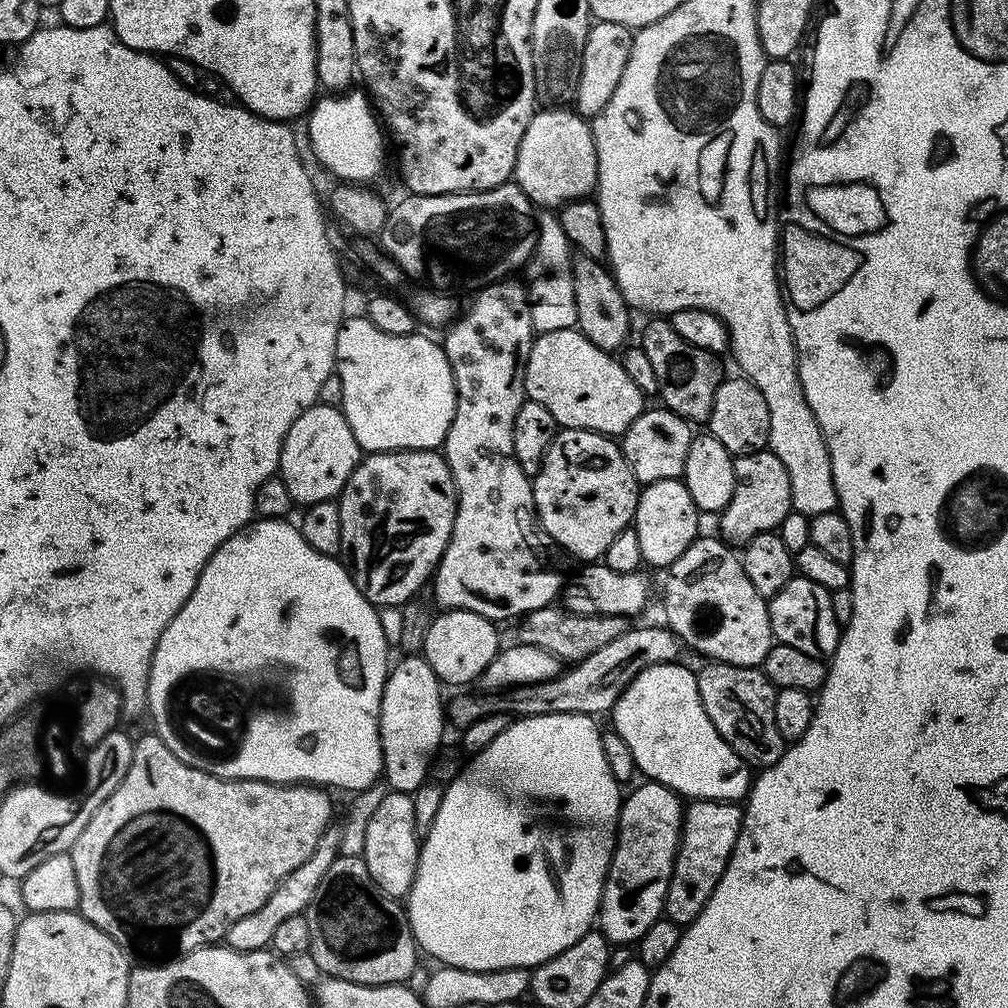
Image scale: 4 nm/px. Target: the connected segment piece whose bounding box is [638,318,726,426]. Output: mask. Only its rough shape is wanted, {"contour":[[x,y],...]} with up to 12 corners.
{"contour":[[667,319],[640,332],[663,407],[707,425],[721,357]]}

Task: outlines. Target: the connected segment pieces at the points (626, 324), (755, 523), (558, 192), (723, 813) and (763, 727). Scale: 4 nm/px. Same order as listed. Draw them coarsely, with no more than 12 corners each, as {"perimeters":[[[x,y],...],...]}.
{"perimeters":[[[593,256],[572,261],[575,327],[603,352],[629,343],[630,306]],[[771,450],[735,457],[718,536],[743,546],[792,511]],[[537,111],[518,146],[514,182],[559,209],[596,190],[591,123]],[[684,809],[663,915],[687,926],[732,857],[744,809]],[[705,663],[714,730],[756,770],[784,757],[777,687],[759,667]]]}

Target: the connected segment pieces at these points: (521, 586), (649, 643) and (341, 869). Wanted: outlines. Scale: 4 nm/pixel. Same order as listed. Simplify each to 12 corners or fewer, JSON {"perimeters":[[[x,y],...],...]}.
{"perimeters":[[[485,283],[442,347],[457,494],[441,609],[555,605],[562,550],[514,454],[534,329]],[[667,626],[629,627],[546,682],[456,696],[456,730],[490,714],[611,713],[643,668],[681,659]],[[341,854],[306,915],[324,976],[404,984],[405,909]]]}

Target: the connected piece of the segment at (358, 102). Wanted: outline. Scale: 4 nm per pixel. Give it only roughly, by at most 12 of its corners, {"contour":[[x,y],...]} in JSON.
{"contour":[[363,91],[324,94],[308,140],[337,181],[384,168],[386,132]]}

